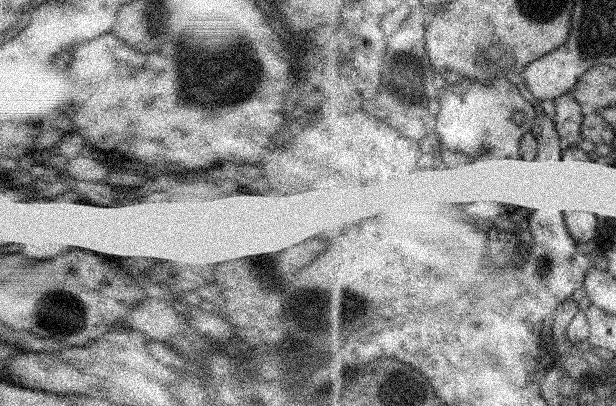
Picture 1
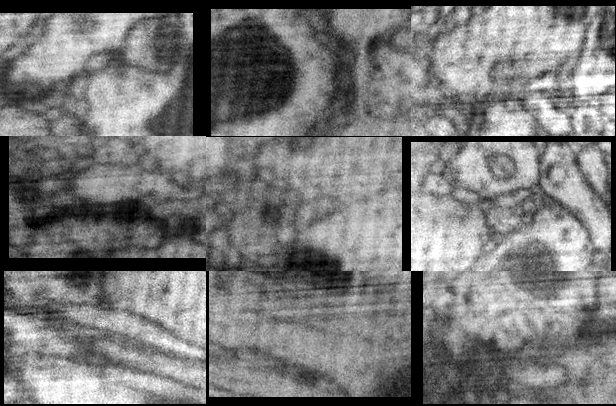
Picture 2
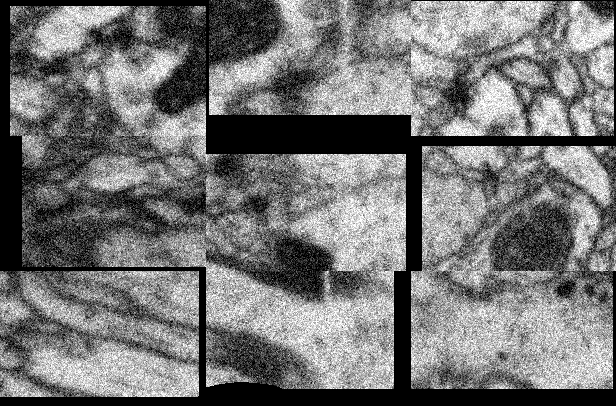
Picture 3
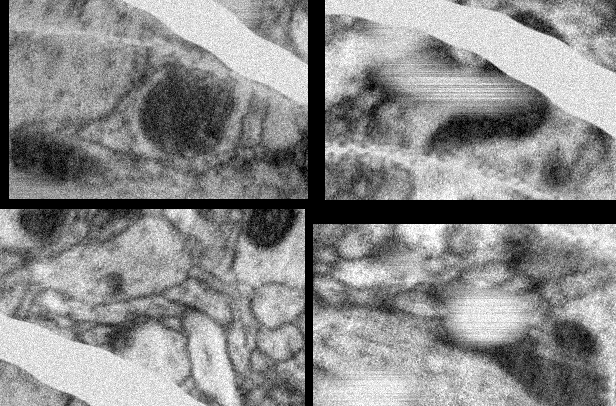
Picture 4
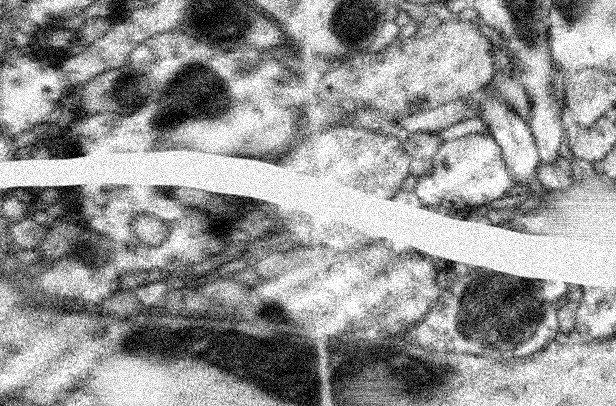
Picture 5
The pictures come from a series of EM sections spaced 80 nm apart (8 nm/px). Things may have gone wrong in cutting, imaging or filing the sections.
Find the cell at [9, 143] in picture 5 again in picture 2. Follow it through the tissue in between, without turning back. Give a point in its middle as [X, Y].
[15, 128]

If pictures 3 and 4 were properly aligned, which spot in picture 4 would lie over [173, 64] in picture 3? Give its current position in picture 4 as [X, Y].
[439, 116]

